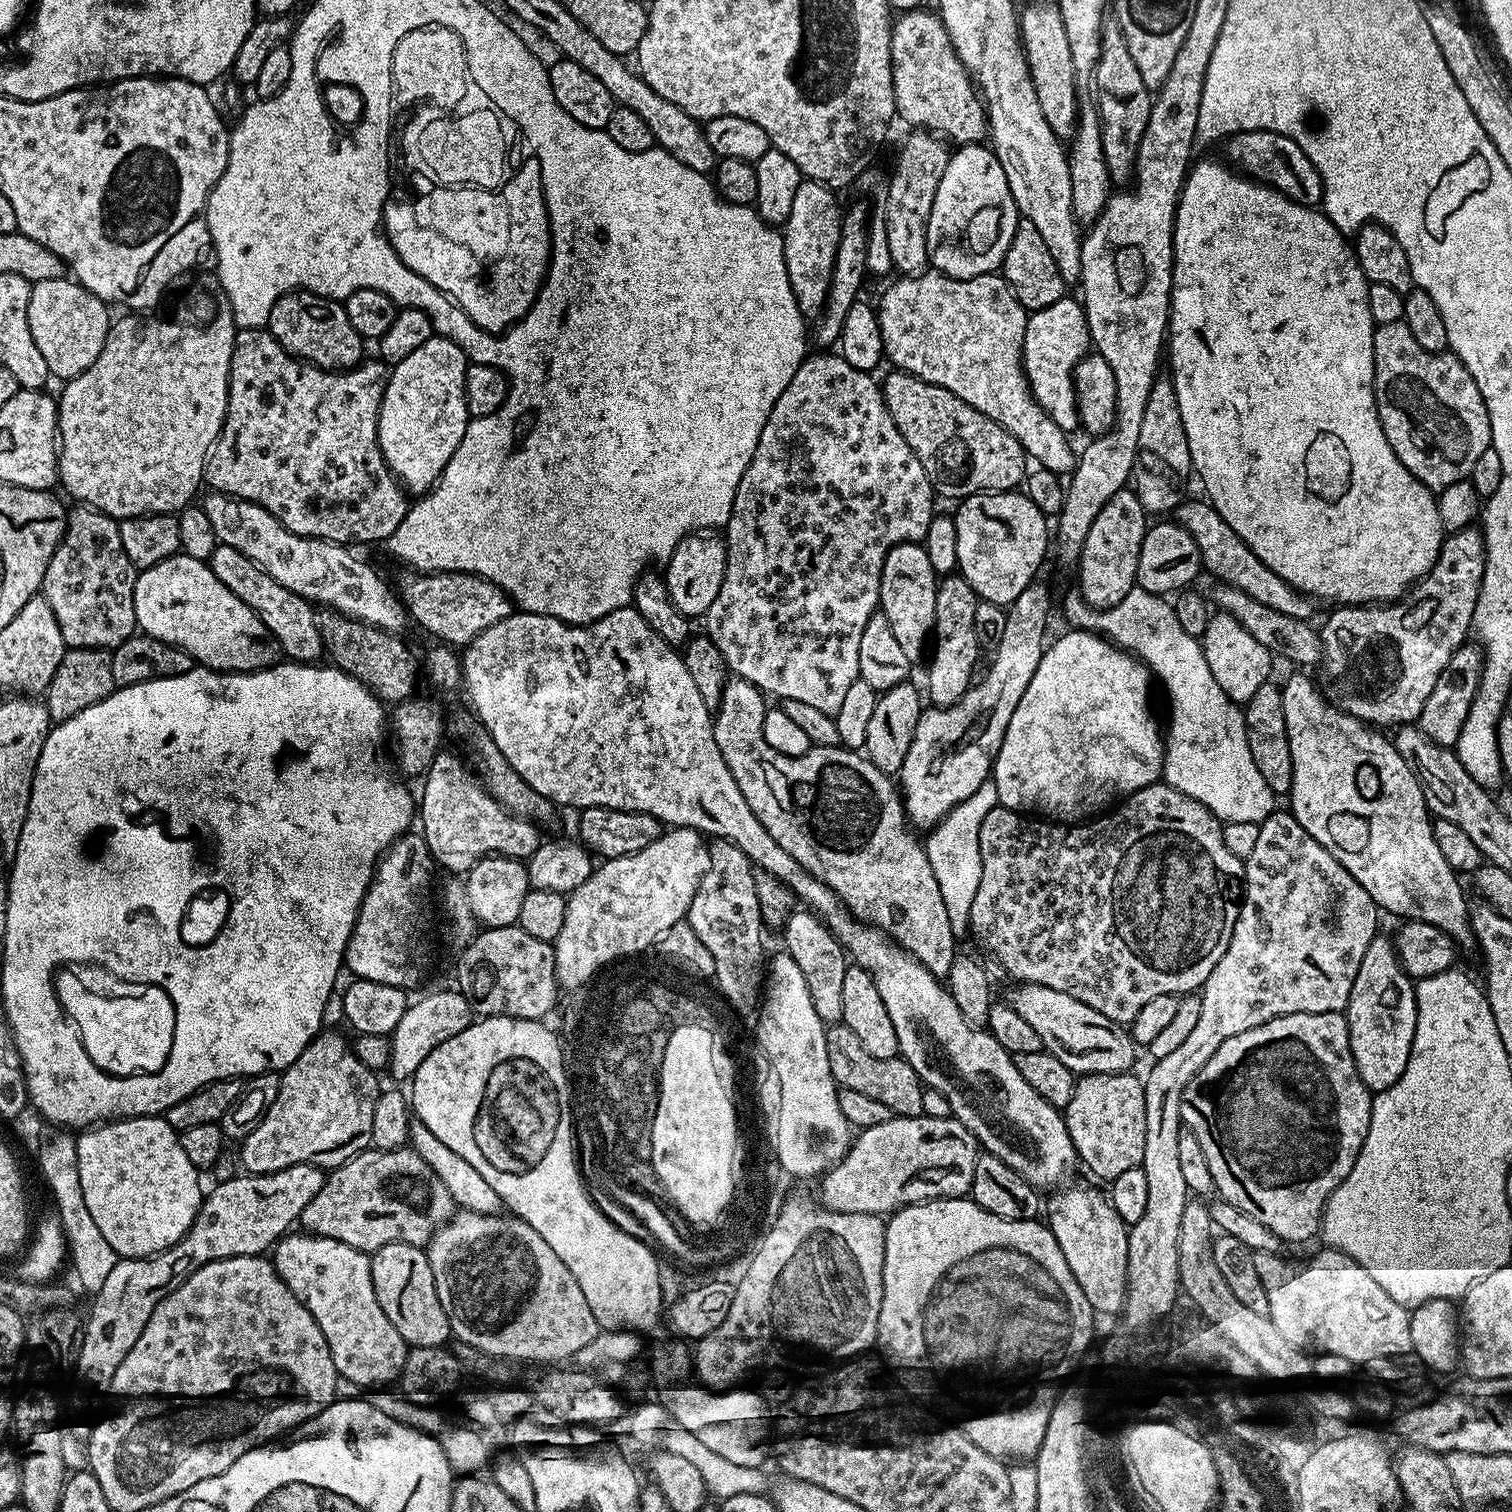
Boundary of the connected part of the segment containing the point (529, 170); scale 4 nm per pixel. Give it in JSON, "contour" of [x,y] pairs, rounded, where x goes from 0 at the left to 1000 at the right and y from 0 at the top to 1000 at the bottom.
{"contour":[[[351,105],[341,112],[335,117],[332,123],[332,129],[325,138],[323,138],[323,148],[328,148],[328,151],[312,151],[312,143],[307,146],[307,140],[299,140],[299,156],[296,156],[296,161],[299,161],[299,167],[302,167],[302,161],[310,161],[312,167],[315,167],[315,175],[302,175],[302,177],[296,177],[294,183],[288,183],[288,188],[292,188],[299,198],[319,220],[331,220],[334,217],[343,214],[351,202],[354,199],[357,188],[362,179],[364,171],[364,154],[362,153],[362,137],[360,133],[360,124],[357,117],[357,108]]]}

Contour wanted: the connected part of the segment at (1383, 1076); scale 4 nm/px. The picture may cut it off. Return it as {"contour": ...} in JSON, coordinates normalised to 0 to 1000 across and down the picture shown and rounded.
{"contour":[[[920,621],[906,623],[893,655],[890,671],[896,705],[905,722],[909,724],[922,718],[927,713],[927,708],[930,708],[935,689],[937,655],[935,646],[927,638]]]}

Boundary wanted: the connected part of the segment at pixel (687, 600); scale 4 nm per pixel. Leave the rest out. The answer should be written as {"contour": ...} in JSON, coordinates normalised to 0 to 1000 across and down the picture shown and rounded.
{"contour":[[[458,353],[448,358],[447,364],[440,372],[442,376],[438,378],[438,383],[442,389],[442,395],[452,407],[465,408],[470,403],[475,390],[478,390],[478,382],[480,380],[481,359],[474,353]]]}

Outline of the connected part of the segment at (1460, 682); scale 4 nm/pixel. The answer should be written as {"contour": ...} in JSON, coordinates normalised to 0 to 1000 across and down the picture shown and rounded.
{"contour":[[[974,425],[966,426],[959,435],[959,438],[956,438],[956,443],[951,446],[951,451],[948,451],[948,456],[946,456],[946,462],[943,462],[943,467],[940,467],[938,477],[939,483],[948,491],[962,495],[963,489],[967,485],[967,480],[970,478],[970,472],[972,472],[972,467],[976,461],[981,442],[981,435],[979,429]]]}

